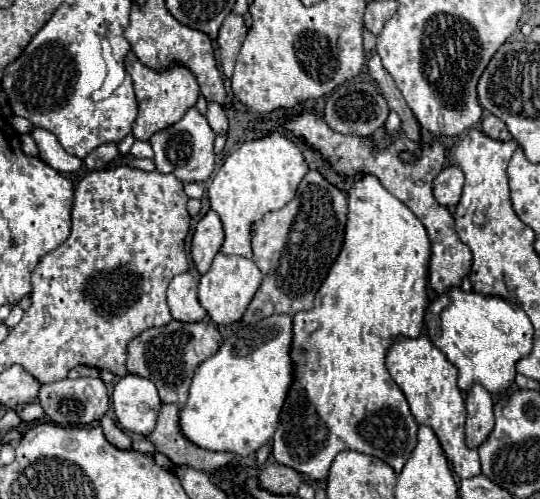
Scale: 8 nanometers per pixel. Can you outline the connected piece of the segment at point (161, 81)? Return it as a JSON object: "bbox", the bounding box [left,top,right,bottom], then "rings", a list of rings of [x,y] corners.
{"bbox":[125,51,200,141],"rings":[[[130,51],[126,55],[125,68],[134,81],[134,91],[136,91],[136,99],[138,99],[138,117],[136,117],[134,129],[132,129],[136,139],[148,141],[152,137],[152,133],[180,121],[180,117],[186,113],[186,109],[196,105],[200,89],[198,89],[196,77],[184,65],[170,65],[170,69],[154,71],[150,67],[142,65],[140,59]]]}

